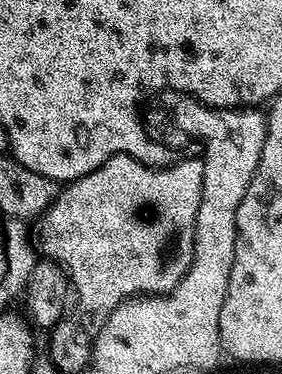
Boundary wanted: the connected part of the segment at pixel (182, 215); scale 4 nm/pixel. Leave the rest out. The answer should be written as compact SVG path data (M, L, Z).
M112 156L103 162L95 170L78 175L70 179L62 187L61 192L55 198L55 202L40 217L41 244L39 240L39 252L42 257L54 260L60 264L69 275L72 291L75 293L75 308L81 316L104 317L113 312L124 300L134 296L163 296L167 292L173 292L179 286L179 282L187 274L187 270L193 265L193 251L195 250L195 214L199 214L199 198L203 194L203 166L204 159L194 158L180 160L177 164L168 166L150 166L139 162L130 156Z

